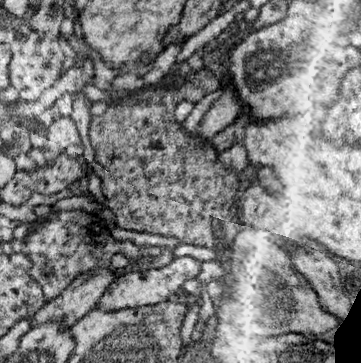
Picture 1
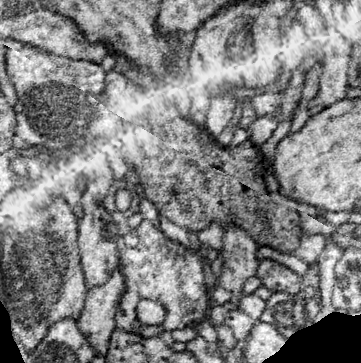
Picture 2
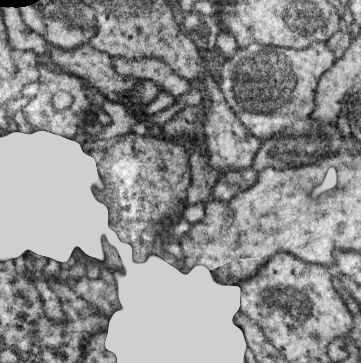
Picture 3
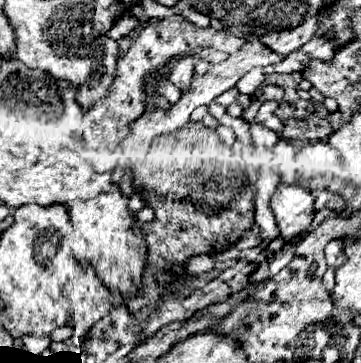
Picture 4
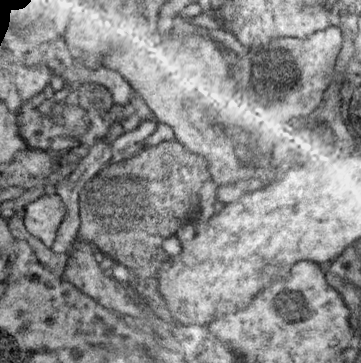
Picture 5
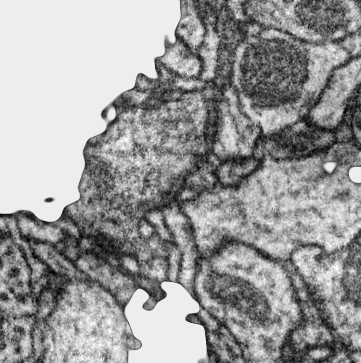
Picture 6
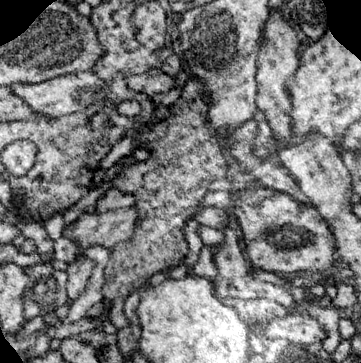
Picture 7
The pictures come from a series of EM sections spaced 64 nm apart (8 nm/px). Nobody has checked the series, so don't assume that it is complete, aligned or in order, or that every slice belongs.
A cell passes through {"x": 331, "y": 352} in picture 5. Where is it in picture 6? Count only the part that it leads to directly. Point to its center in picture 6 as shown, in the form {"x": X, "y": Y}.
{"x": 251, "y": 296}

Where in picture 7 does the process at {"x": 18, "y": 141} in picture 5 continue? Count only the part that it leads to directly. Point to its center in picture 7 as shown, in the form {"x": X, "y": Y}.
{"x": 8, "y": 283}

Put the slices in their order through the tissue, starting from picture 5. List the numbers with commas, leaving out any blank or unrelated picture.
5, 4, 3, 6, 1, 2, 7

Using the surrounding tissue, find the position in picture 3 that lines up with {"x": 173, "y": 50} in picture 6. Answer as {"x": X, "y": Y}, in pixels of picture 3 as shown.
{"x": 160, "y": 69}

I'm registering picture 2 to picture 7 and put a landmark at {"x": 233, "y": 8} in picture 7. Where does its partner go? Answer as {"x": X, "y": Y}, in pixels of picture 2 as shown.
{"x": 29, "y": 84}

